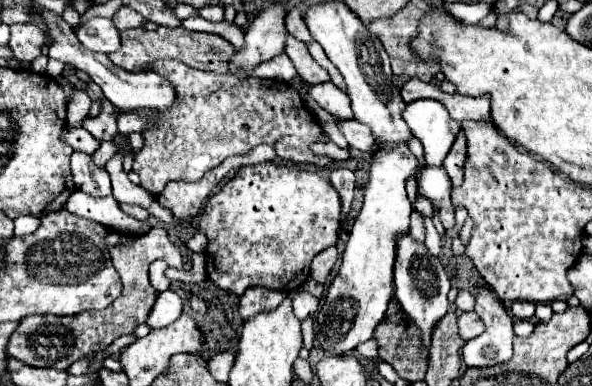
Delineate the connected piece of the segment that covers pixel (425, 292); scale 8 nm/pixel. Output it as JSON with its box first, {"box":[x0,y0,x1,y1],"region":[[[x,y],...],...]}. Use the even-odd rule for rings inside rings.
{"box":[394,237,450,351],"region":[[[402,237],[398,241],[398,257],[394,265],[394,283],[396,283],[396,299],[402,305],[402,311],[412,319],[412,323],[420,331],[420,349],[430,351],[432,333],[436,323],[448,313],[448,291],[450,291],[450,277],[440,263],[440,259],[432,257],[424,245],[418,245],[412,237]]]}

